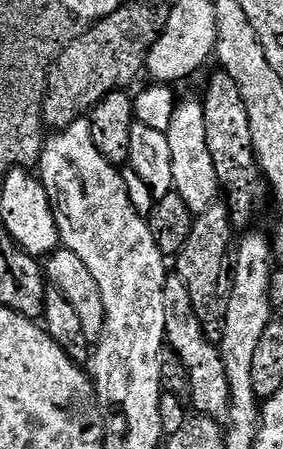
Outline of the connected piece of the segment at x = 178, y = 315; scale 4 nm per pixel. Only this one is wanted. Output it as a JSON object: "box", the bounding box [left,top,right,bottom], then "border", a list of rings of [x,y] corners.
{"box":[165,274,230,417],"border":[[[177,274],[168,275],[165,282],[165,334],[167,335],[166,347],[175,352],[187,371],[192,390],[190,407],[196,413],[205,416],[222,417],[230,403],[225,364],[218,347],[207,341],[208,333],[205,331],[205,325],[197,318],[193,310],[193,301],[189,299],[189,290]]]}

